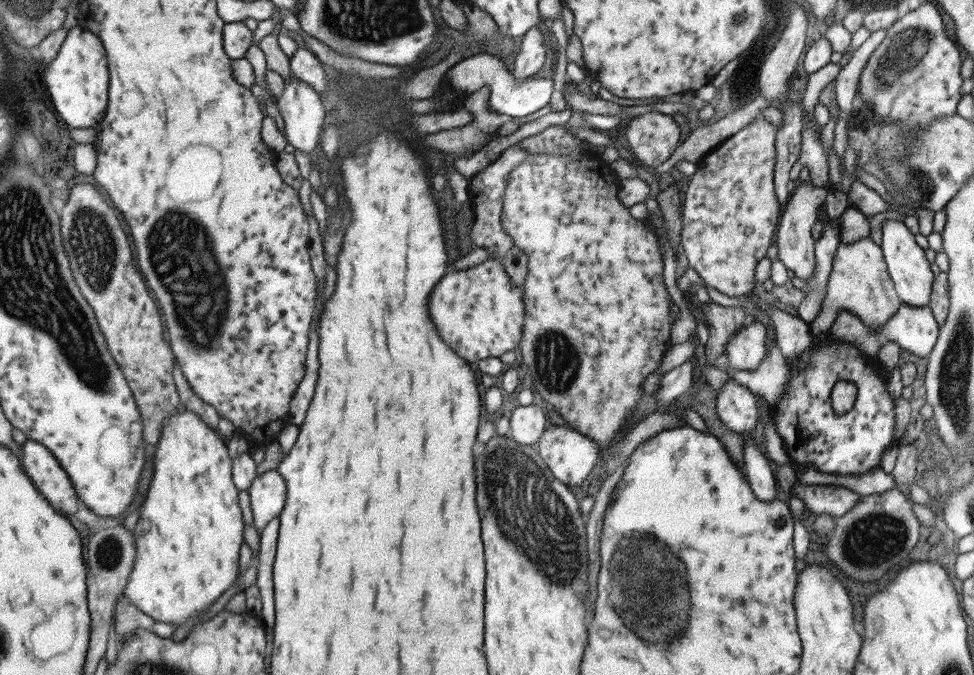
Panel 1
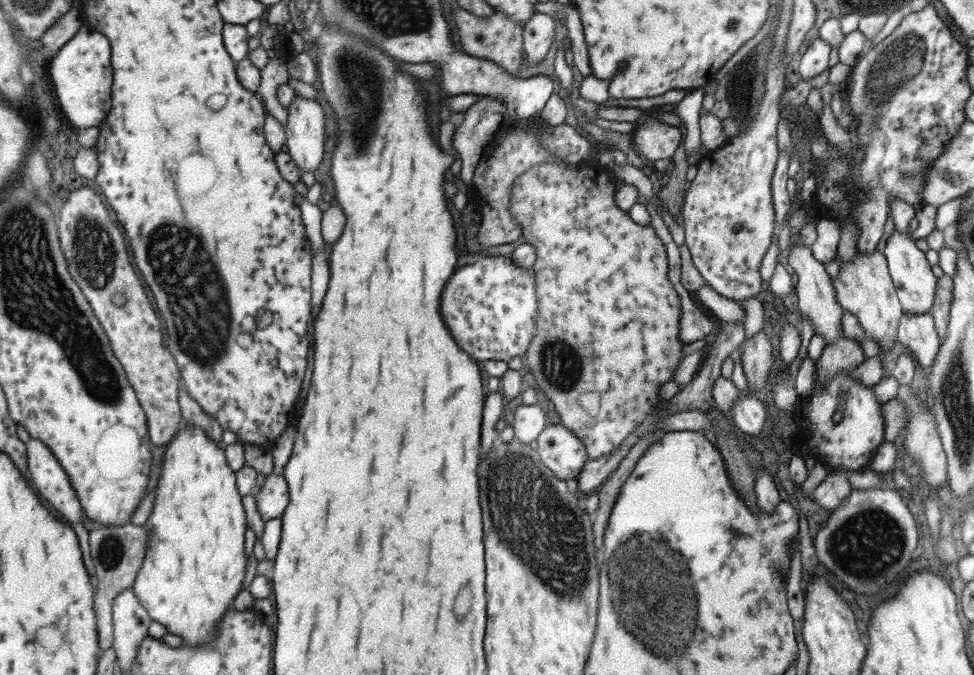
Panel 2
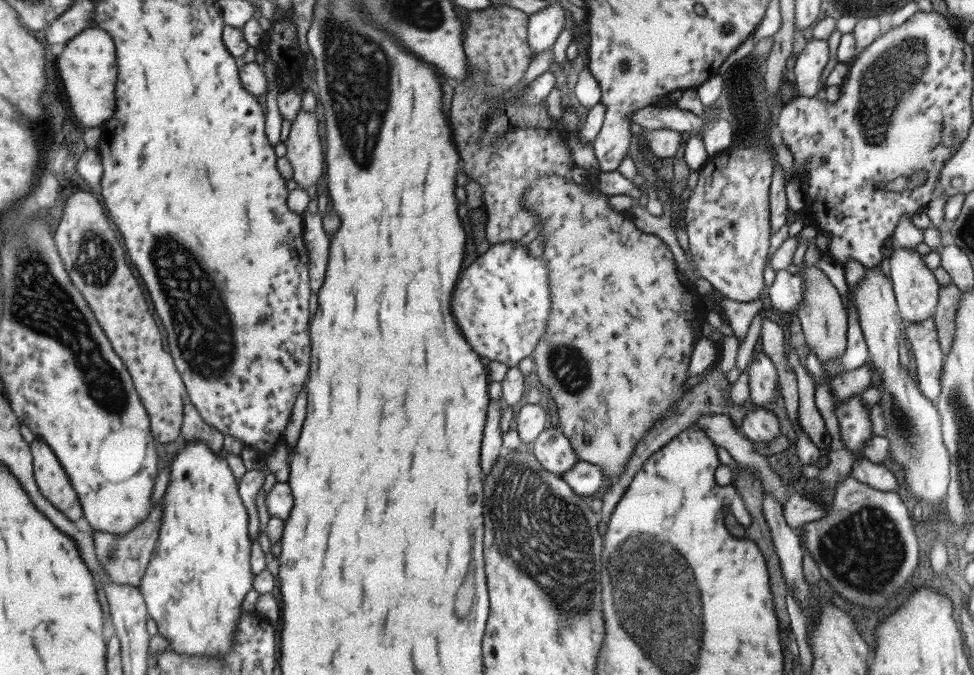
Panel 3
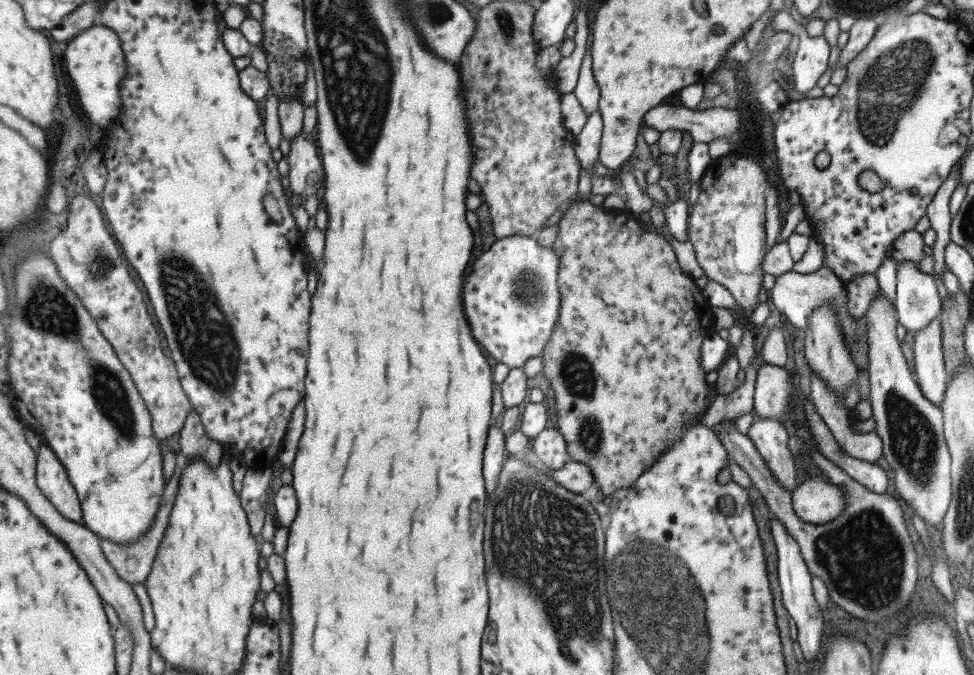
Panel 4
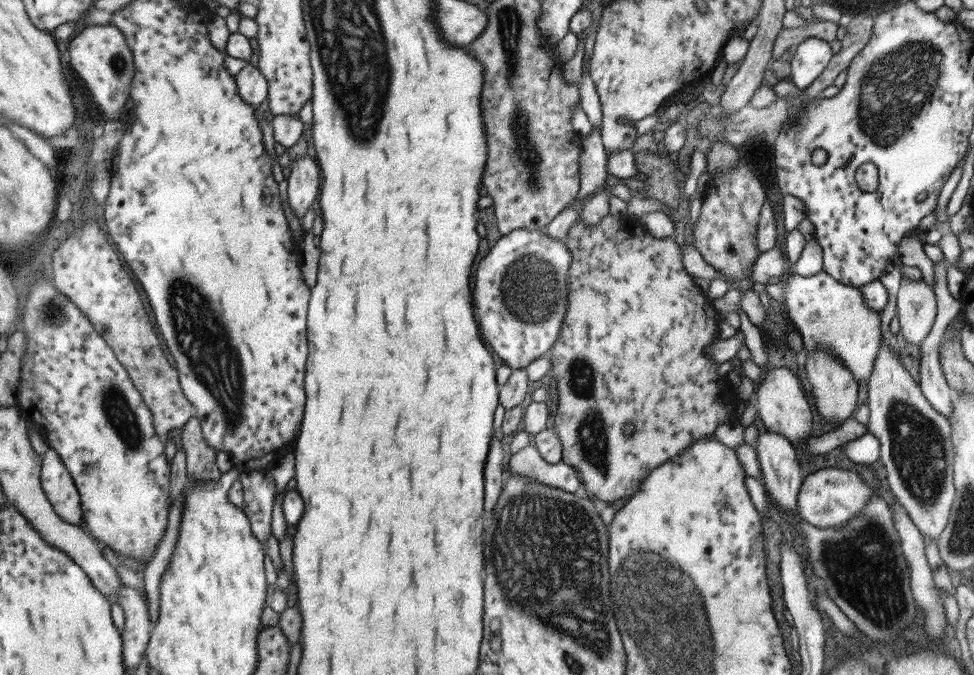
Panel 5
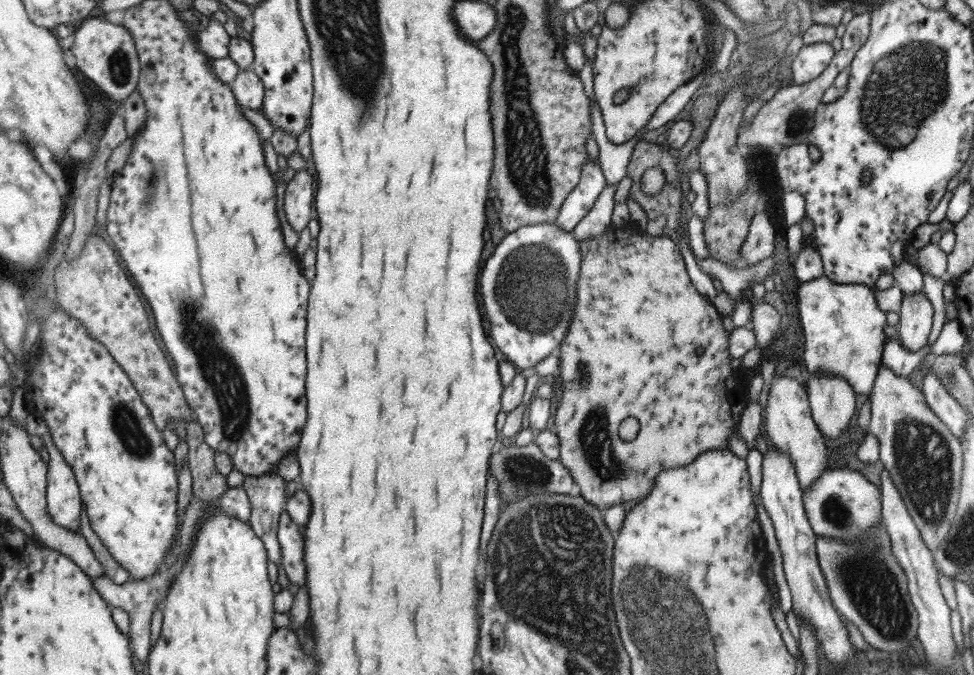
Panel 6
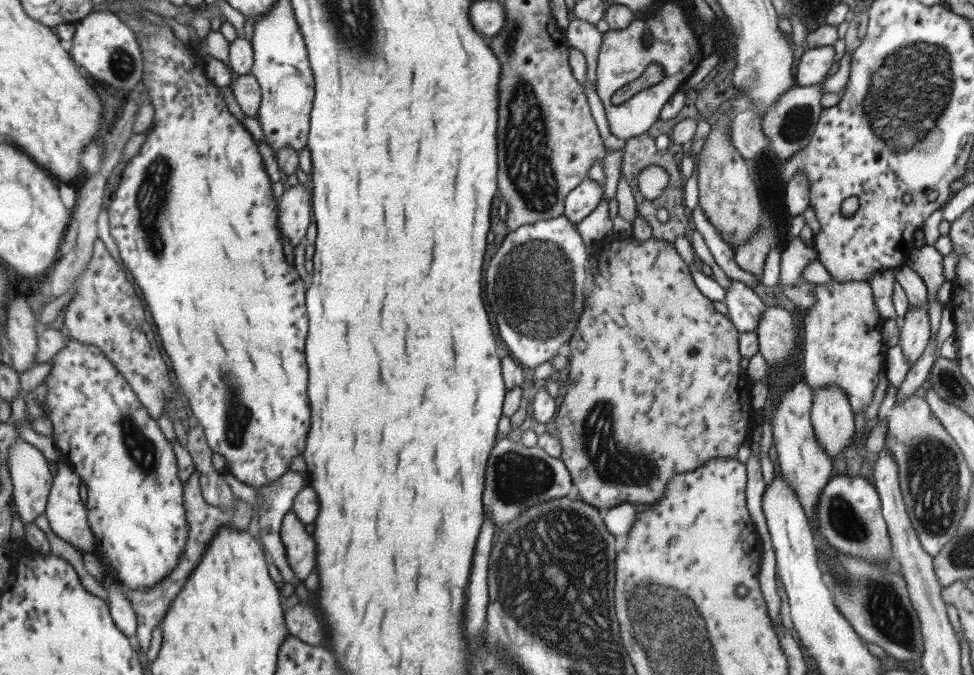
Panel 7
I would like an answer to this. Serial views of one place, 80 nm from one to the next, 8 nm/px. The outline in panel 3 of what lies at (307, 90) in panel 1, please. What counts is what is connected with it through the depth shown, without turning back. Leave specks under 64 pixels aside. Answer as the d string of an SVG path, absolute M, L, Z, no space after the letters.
M299 108L288 128L285 158L293 169L292 179L303 190L319 180L323 172L321 140L317 132L315 111L306 112Z

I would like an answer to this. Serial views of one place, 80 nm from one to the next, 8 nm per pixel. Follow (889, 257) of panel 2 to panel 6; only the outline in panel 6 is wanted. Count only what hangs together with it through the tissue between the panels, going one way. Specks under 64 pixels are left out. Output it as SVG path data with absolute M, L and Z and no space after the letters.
M902 292L902 296L896 326L897 340L905 350L915 352L927 342L933 308L922 292Z

